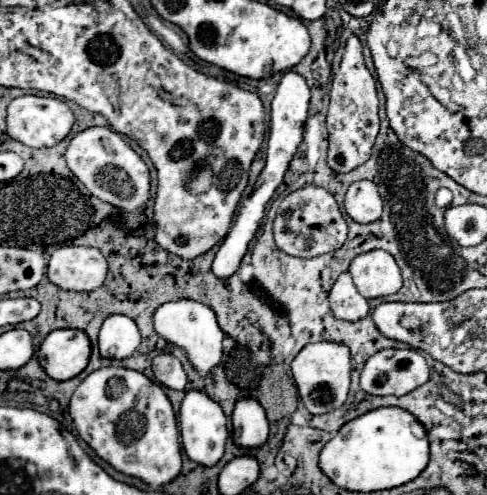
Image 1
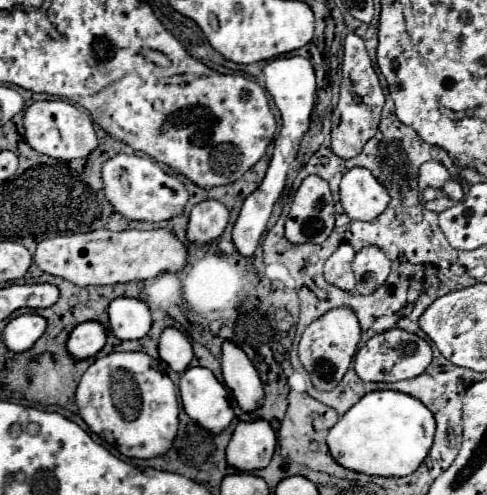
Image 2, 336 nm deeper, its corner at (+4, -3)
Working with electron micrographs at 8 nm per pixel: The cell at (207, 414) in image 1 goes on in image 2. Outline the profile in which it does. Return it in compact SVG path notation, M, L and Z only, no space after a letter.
M190 367L180 375L180 399L186 415L212 435L222 433L234 419L228 391L210 369Z

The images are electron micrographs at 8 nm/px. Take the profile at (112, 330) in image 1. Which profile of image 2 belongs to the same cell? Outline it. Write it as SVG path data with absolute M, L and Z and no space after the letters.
M130 297L114 299L108 307L108 315L110 315L110 327L114 337L122 341L142 339L152 325L148 307L142 301Z

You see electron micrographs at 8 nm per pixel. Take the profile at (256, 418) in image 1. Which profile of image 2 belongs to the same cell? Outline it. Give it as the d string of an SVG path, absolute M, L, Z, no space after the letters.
M234 343L222 345L222 375L226 387L232 391L238 407L244 413L254 413L264 397L264 387L256 367L246 359L246 353Z

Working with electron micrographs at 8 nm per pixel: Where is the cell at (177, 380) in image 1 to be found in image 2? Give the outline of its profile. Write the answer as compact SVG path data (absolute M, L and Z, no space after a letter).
M164 329L158 345L160 359L168 363L176 373L184 373L192 361L192 343L178 329Z

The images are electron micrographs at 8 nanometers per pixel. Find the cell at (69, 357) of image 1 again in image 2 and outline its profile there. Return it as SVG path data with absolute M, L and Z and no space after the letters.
M86 321L86 323L80 323L70 333L70 337L66 341L66 349L72 359L80 361L80 359L94 357L104 347L104 343L106 343L104 327L96 321Z

